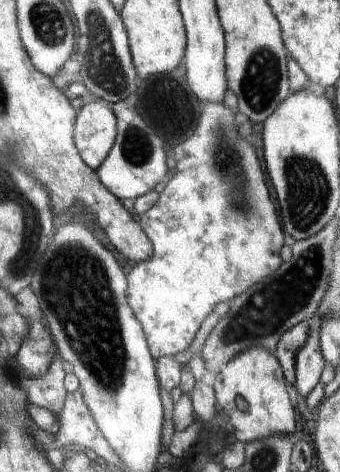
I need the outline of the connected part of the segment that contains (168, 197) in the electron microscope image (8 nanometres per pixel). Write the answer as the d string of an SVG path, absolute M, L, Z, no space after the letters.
M204 103L195 134L176 148L171 160L174 172L166 180L158 201L138 216L151 240L153 254L149 260L135 263L128 274L127 302L142 324L148 347L157 360L187 350L216 302L233 300L283 265L280 260L280 248L284 244L282 226L270 202L254 148L249 138L242 138L236 130L232 110L223 103Z

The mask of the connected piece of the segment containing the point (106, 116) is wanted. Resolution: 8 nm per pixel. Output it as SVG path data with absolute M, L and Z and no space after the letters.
M100 99L82 106L75 123L75 142L83 162L91 170L98 171L111 153L116 141L116 120L111 106Z

